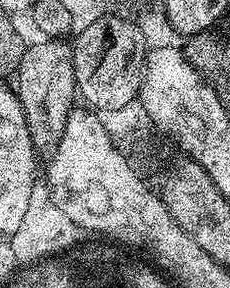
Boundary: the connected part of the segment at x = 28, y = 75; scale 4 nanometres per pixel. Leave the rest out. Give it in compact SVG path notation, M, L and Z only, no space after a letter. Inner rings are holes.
M43 39L40 45L28 44L17 79L17 92L21 107L25 107L25 123L29 123L29 135L35 144L36 154L50 155L65 131L67 117L77 101L72 46L63 39Z

